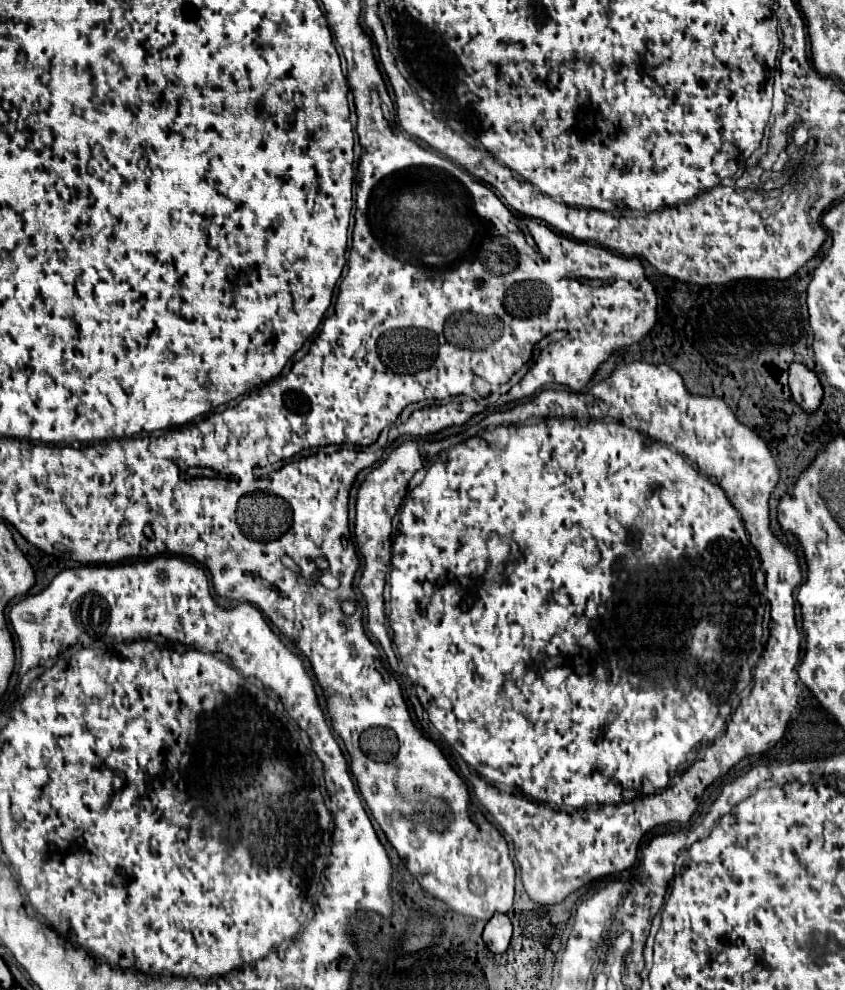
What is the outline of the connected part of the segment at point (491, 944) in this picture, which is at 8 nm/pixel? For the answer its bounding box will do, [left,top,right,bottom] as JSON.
[483,914,511,954]

